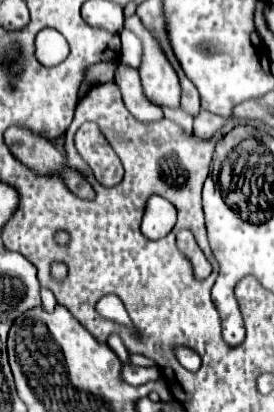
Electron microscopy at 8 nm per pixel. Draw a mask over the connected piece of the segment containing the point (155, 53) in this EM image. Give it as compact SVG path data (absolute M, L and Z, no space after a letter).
M137 16L125 18L125 28L131 30L143 44L139 76L145 98L157 106L177 108L181 88L177 84L177 74L173 66L169 64L169 60L165 60L165 54L161 52L161 48L157 48L153 36L145 32L145 26L141 24L141 20L137 20Z

